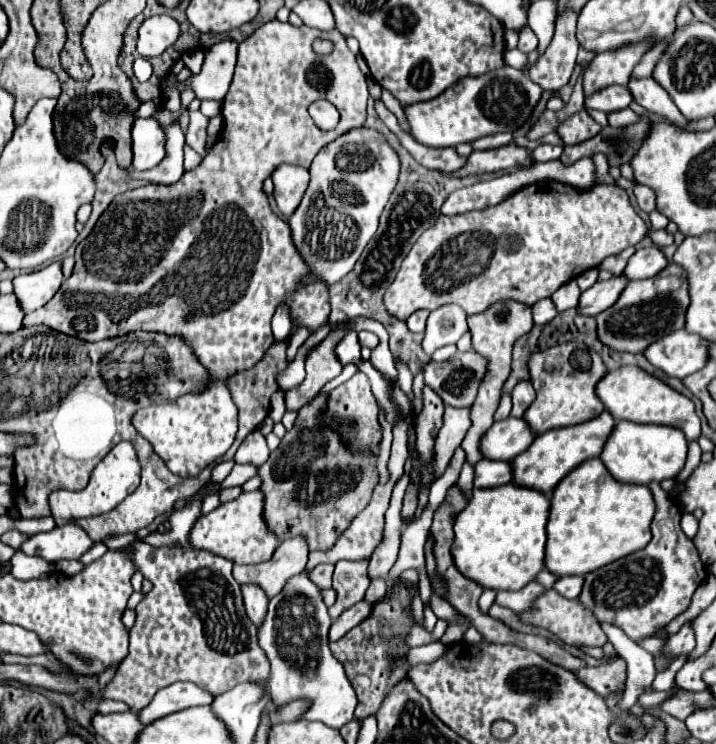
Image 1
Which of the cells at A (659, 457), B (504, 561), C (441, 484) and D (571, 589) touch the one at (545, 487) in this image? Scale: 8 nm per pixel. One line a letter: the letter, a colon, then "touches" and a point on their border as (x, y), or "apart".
A: touches (606, 439)
B: touches (530, 488)
C: apart
D: apart

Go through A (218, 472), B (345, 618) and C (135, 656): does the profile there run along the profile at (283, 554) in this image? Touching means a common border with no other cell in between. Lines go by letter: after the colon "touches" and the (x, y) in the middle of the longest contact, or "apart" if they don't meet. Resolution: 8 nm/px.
A: apart
B: apart
C: touches (234, 577)

